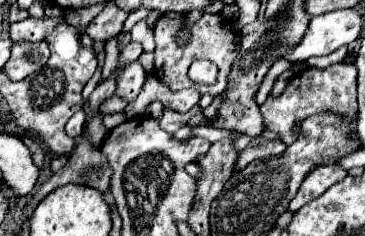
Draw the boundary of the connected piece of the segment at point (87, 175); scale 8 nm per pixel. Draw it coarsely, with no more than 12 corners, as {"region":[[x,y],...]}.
{"region":[[78,136],[74,154],[34,194],[24,218],[50,190],[68,182],[100,192],[110,186],[110,168],[100,150]]}

